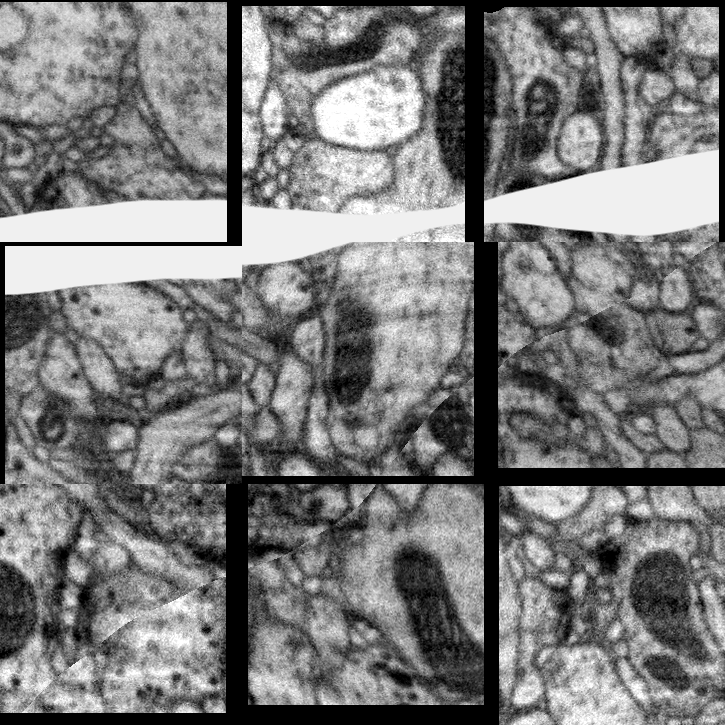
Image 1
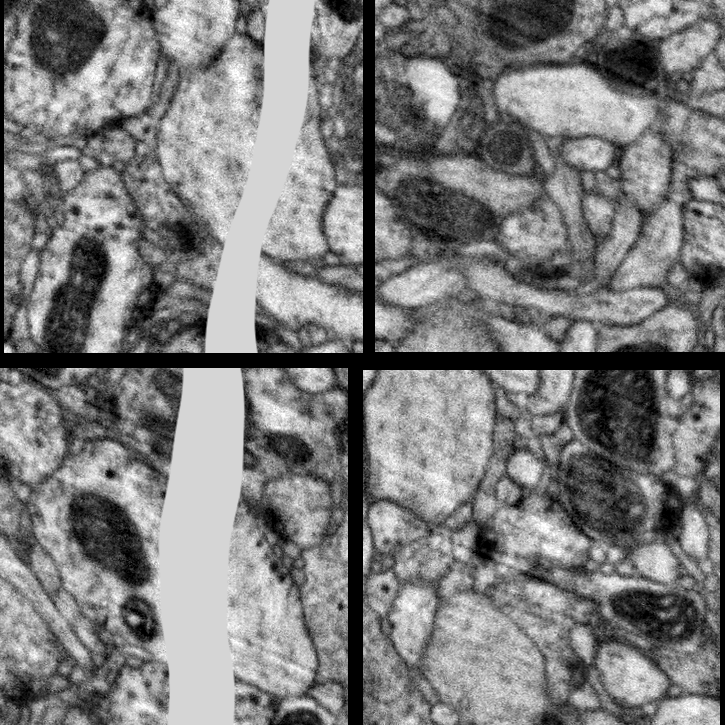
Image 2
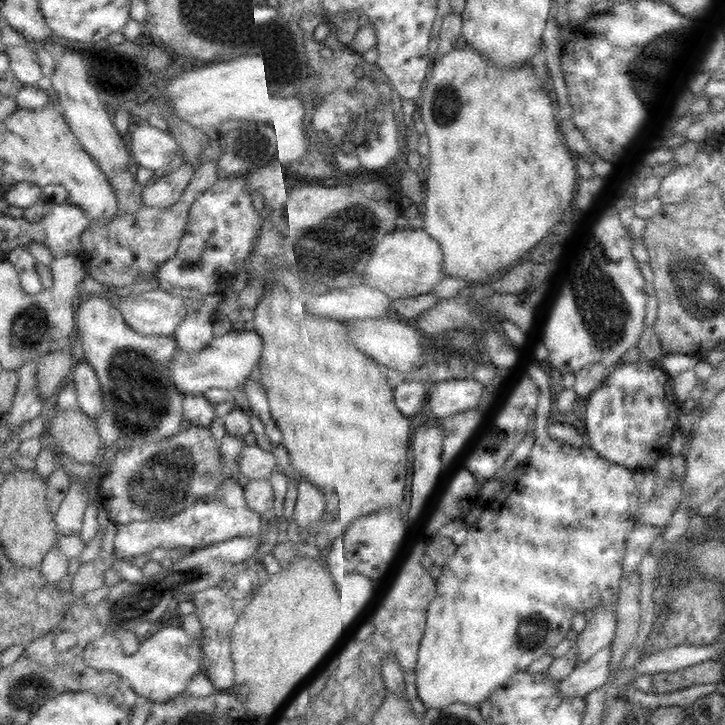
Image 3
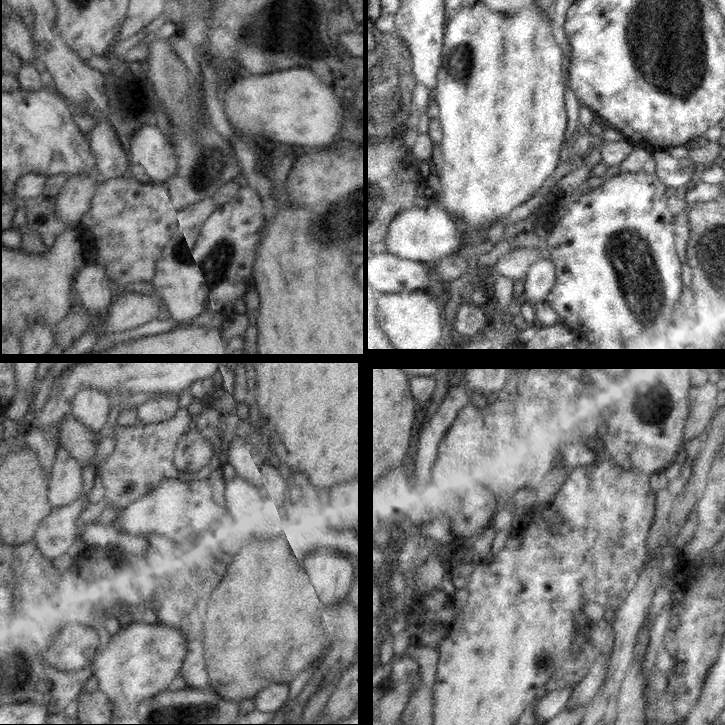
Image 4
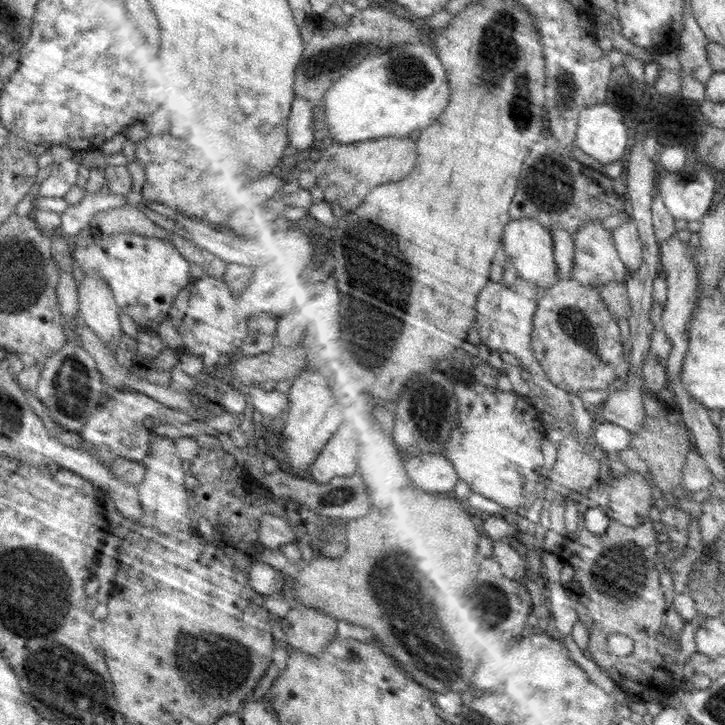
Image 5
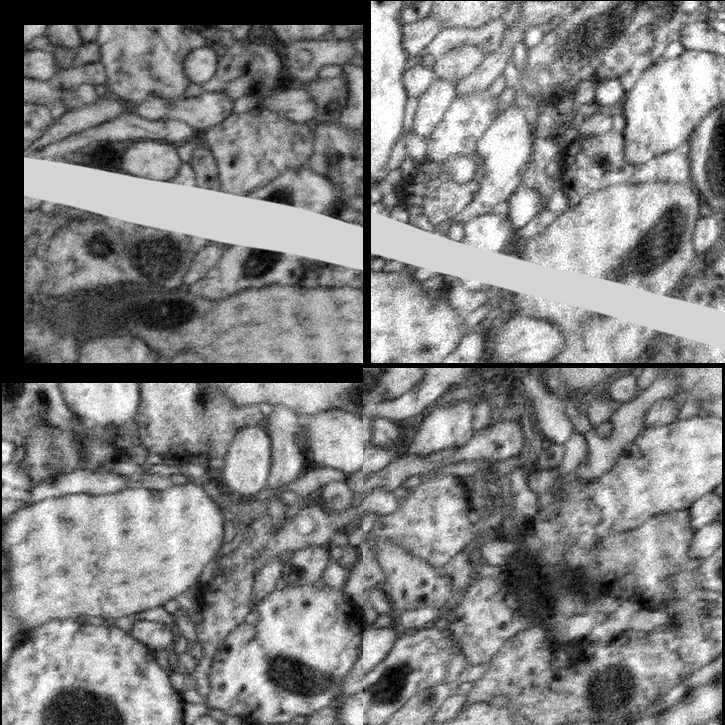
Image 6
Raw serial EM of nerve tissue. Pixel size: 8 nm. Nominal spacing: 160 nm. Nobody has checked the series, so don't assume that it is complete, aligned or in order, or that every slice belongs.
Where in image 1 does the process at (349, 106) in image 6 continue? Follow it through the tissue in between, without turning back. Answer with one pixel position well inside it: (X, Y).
(693, 362)

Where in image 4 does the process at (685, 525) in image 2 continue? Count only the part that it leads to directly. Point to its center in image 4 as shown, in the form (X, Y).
(66, 485)

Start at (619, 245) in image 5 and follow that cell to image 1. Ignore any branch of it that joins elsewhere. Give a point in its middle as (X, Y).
(677, 294)

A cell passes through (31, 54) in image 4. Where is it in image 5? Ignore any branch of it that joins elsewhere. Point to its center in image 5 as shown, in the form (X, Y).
(724, 5)

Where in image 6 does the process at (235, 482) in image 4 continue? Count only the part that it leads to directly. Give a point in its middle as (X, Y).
(523, 205)

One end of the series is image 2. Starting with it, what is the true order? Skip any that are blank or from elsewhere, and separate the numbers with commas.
2, 3, 4, 6, 1, 5

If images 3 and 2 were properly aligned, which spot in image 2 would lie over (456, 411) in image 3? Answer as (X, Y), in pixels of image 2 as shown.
(300, 390)

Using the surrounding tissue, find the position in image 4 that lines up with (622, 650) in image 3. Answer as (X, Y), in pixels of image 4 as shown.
(639, 664)

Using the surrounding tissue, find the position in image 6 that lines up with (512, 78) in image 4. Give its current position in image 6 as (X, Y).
(97, 562)

